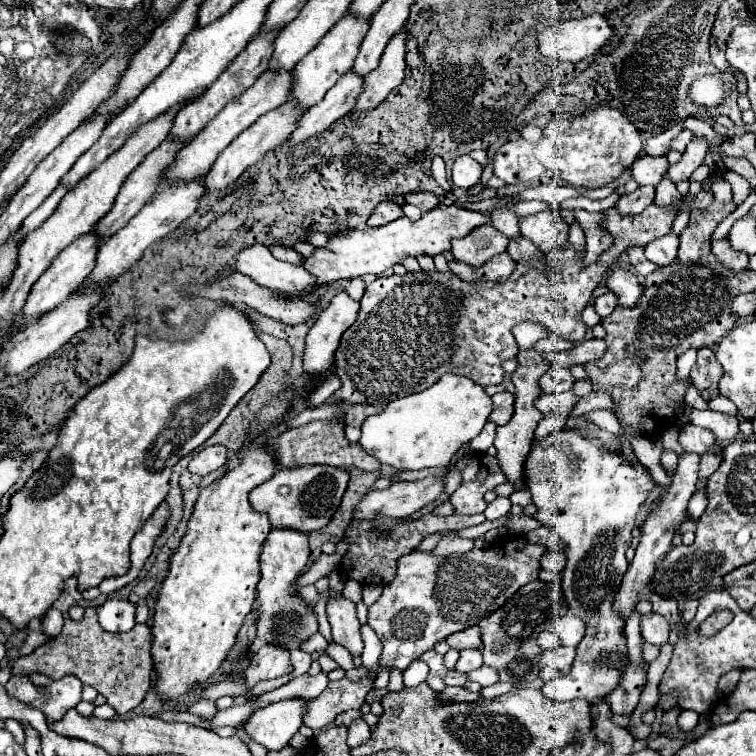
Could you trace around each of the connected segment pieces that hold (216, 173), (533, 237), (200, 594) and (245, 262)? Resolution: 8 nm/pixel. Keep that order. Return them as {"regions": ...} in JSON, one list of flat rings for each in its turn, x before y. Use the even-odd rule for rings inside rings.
{"regions":[[[280,105,278,109,262,115,254,125,250,125,248,129,244,129,244,133,240,133,216,159,216,163,212,165,210,173,206,175,206,193,212,193,216,189,226,189,230,183,234,183,250,165,254,165,256,161,260,161,264,157,266,151,278,147,282,141,286,141,290,137,290,133,294,131,294,125,298,125,298,117,302,117,302,113,294,113,294,109,290,109,290,105]],[[554,209,520,219,520,233,542,253,552,253,568,241,568,223]],[[304,373,302,387,288,387,288,389,282,389,276,397,272,397,260,409,260,415,248,425,248,441,240,451,238,467,228,469,220,479,204,487,204,491,196,501,192,519,188,523,188,533,186,537,182,537,178,551,172,555,170,573,158,591,154,625,152,625,152,659,154,659,152,679,156,679,156,689,164,697,174,699,174,697,186,695,194,691,200,683,204,683,226,659,228,651,236,641,236,633,244,623,244,617,252,611,252,603,256,599,256,585,260,581,258,555,264,539,270,533,270,521,266,513,258,513,256,509,252,509,248,501,248,493,278,471,278,461,272,449,268,447,266,439,276,425,282,425,284,421,288,421,290,413,296,407,296,401,304,401,306,393,310,393,310,389,314,389,316,383,318,383,318,377]],[[262,243,244,247,236,255,234,269,252,277,258,285,278,293,298,293,314,287,316,279,304,267,278,261]]]}

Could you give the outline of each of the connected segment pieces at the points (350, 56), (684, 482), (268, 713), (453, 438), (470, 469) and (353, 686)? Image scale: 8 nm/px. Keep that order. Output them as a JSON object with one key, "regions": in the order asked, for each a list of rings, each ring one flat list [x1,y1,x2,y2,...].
{"regions":[[[346,13,338,25,334,25,324,37,322,41,294,67,294,87,290,91,290,99,300,101,300,105,304,109,316,105,318,101,322,101,322,97,326,95,326,91,346,73,352,69,352,63,358,55,360,43,364,39,364,35,370,29,370,19]],[[682,453,678,459,678,469,672,477,672,485,668,489,668,495,662,499,662,503,656,507,654,515,640,527,642,529,642,537,640,537,640,545,636,547,636,557,630,563,626,577,622,579,622,585,618,587,618,601,614,601,614,607,618,609,618,613,622,613,622,619,626,621,626,617,630,617,630,609,636,607,636,603,642,599,642,591,644,587,650,583,650,577,654,577,654,569,656,563,670,551,672,547,672,537,674,537,674,527,680,525,684,521,684,513,686,513,686,505,692,497,692,493,696,491,696,483,698,483,698,465,700,465,700,455,696,453]],[[296,697,270,703,268,707,254,711,250,723,244,725,244,729,256,743,264,745,266,749,282,749,300,729,302,709,306,709,306,701,308,699,304,697]],[[444,375,426,391,390,401,382,413,370,415,362,425,360,445,380,463,392,465,398,471,426,467,446,469,456,451,482,431,490,413,492,399,484,387,478,387,462,375]],[[474,451,468,459,468,465,462,469,462,483,452,493,450,501,458,515,472,515,482,513,486,509,484,493,504,483,506,477,498,465,498,459]],[[346,677,338,681,330,681,326,691,308,703,304,725,318,731,330,725,336,719,336,715,348,709,360,709,364,705,364,697,370,691,372,681,374,679,354,683,354,681,348,681]]]}

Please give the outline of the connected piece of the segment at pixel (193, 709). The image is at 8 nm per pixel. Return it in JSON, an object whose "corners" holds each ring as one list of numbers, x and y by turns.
{"corners":[[200,699,196,703,190,703,186,707,186,711,190,713,196,713,200,717,212,717,216,713,216,707,214,707,214,701,208,701,208,699]]}

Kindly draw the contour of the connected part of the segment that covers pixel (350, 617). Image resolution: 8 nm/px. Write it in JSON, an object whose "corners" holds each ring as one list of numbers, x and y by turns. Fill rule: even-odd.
{"corners":[[338,595,326,603,326,613,332,625,334,641,346,647,352,653,352,657,360,655,364,645,360,637,360,623,356,617,356,605,350,599]]}

